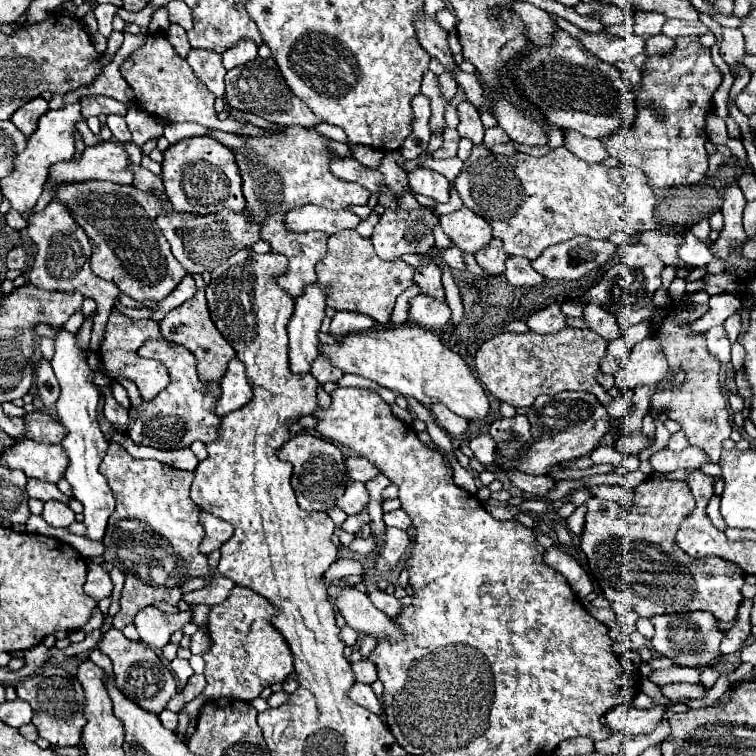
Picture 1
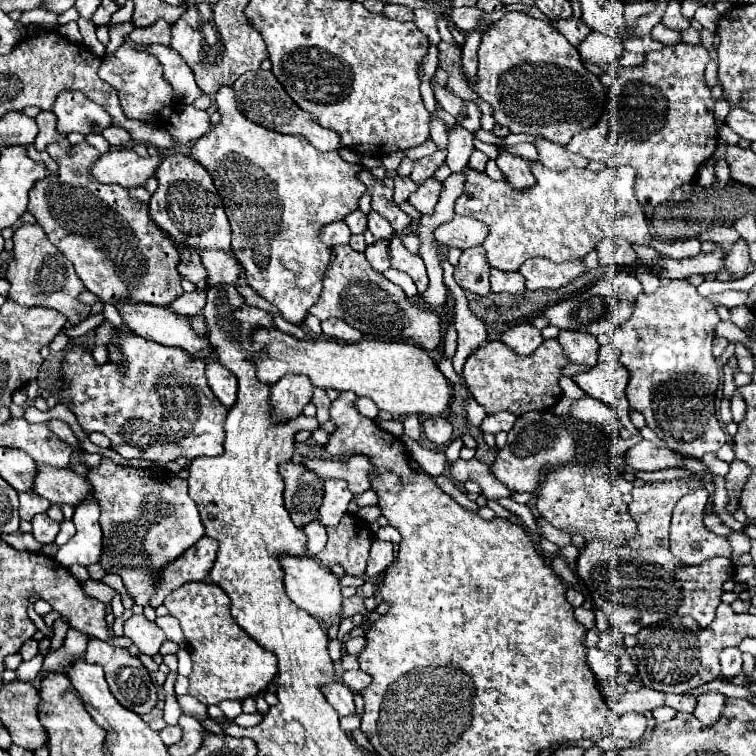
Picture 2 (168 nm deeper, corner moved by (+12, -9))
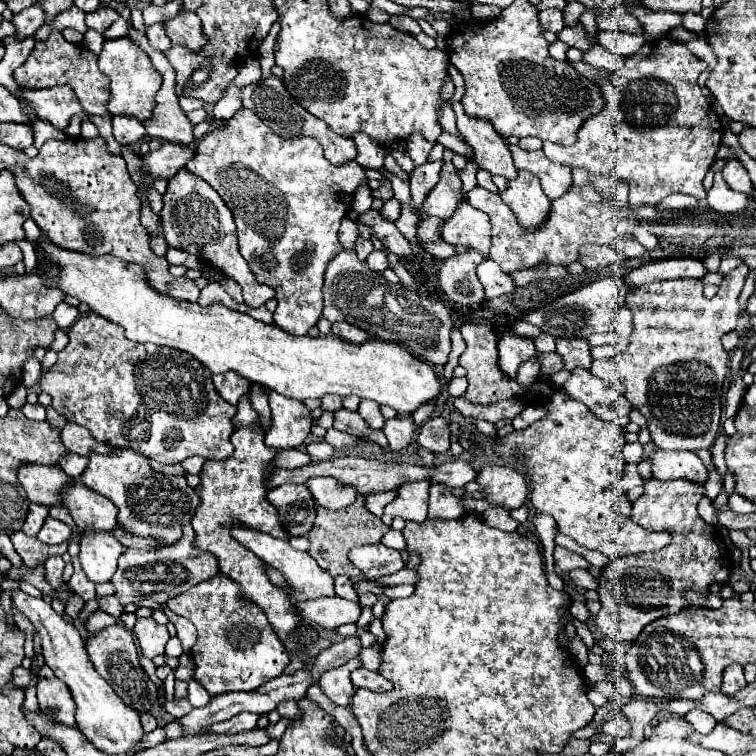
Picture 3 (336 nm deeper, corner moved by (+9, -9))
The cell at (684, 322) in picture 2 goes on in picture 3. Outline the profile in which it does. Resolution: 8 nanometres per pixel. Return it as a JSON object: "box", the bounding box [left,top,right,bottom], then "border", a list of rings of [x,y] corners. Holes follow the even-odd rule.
{"box":[591,267,749,449],"border":[[[739,267],[727,275],[719,293],[713,299],[705,299],[701,281],[657,281],[631,289],[623,301],[633,313],[631,345],[619,351],[615,357],[605,361],[593,361],[591,373],[611,383],[621,383],[633,409],[641,411],[647,419],[651,439],[659,449],[711,449],[719,435],[719,413],[721,413],[721,387],[729,369],[729,355],[721,345],[721,337],[737,327],[741,309],[737,297],[745,283],[749,267]]]}

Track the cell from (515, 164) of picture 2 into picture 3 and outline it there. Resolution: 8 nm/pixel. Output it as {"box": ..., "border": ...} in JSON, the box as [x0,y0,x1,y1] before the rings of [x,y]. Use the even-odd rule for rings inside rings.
{"box":[501,171,551,231],"border":[[[519,171],[515,181],[509,181],[509,189],[501,193],[501,199],[515,213],[523,231],[539,229],[551,211],[551,201],[531,171]]]}

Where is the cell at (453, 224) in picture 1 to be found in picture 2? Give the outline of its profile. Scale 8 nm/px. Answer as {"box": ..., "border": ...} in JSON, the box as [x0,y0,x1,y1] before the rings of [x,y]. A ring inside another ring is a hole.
{"box":[434,215,488,249],"border":[[[454,215],[452,221],[442,223],[440,229],[434,231],[434,237],[438,243],[456,247],[456,249],[470,249],[476,245],[482,245],[488,235],[488,227],[474,217],[460,217]]]}

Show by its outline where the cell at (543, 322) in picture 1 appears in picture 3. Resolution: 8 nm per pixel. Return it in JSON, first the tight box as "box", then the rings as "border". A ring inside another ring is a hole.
{"box":[497,333,535,379],"border":[[[507,333],[505,337],[501,337],[501,341],[497,343],[499,349],[499,369],[509,377],[515,379],[517,369],[523,361],[531,359],[531,355],[535,355],[535,343],[533,339],[525,339],[525,337],[517,337]]]}

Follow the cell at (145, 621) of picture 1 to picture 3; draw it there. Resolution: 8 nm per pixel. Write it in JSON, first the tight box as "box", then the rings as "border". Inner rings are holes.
{"box":[133,619,169,659],"border":[[[137,619],[133,633],[137,635],[145,657],[153,659],[153,657],[165,653],[165,645],[169,641],[169,631],[165,625],[155,623],[153,619]]]}

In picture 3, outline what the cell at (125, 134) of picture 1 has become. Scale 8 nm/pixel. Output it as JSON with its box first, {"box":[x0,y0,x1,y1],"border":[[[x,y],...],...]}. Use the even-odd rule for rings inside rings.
{"box":[113,115,145,145],"border":[[[115,115],[113,135],[121,145],[137,145],[145,137],[145,129],[143,123],[131,115]]]}

